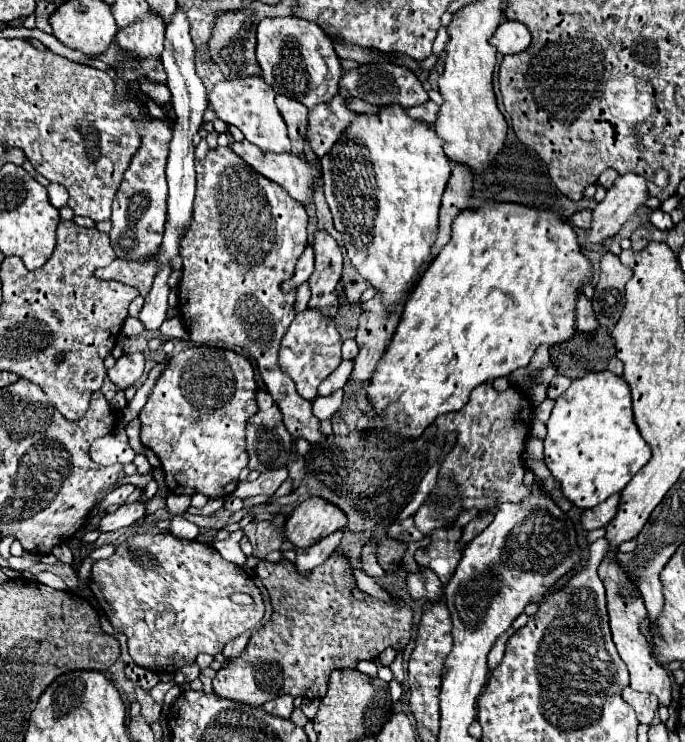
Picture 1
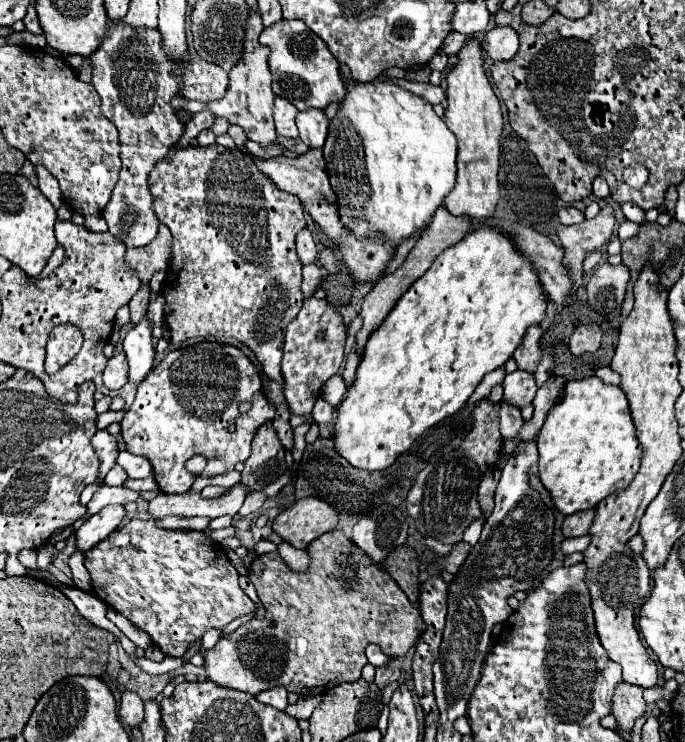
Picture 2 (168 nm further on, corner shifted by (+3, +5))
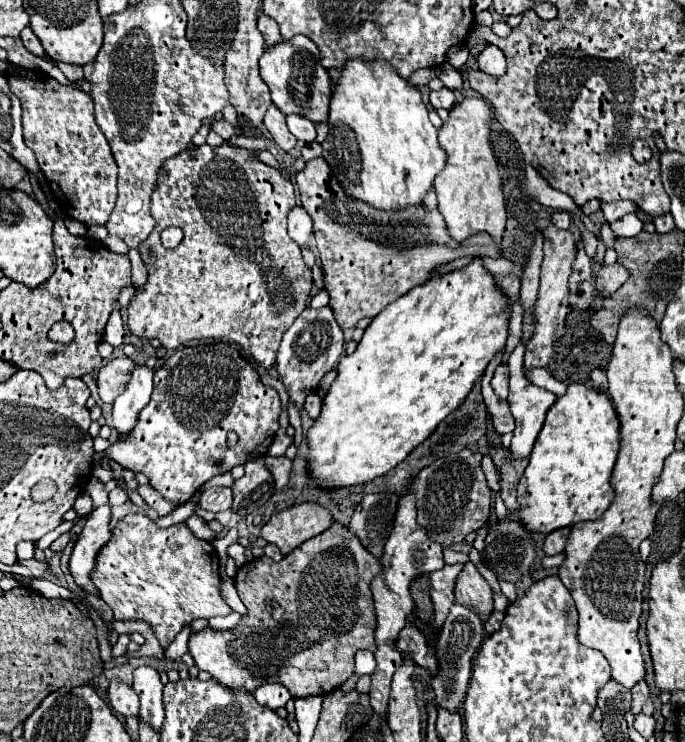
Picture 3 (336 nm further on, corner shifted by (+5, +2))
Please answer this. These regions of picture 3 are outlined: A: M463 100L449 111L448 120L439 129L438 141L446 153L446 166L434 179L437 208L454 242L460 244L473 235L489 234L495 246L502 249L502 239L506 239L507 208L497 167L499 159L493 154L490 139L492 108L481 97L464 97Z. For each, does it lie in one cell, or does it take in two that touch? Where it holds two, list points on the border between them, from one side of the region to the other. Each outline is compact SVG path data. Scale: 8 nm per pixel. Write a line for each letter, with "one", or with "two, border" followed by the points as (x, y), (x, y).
A: one

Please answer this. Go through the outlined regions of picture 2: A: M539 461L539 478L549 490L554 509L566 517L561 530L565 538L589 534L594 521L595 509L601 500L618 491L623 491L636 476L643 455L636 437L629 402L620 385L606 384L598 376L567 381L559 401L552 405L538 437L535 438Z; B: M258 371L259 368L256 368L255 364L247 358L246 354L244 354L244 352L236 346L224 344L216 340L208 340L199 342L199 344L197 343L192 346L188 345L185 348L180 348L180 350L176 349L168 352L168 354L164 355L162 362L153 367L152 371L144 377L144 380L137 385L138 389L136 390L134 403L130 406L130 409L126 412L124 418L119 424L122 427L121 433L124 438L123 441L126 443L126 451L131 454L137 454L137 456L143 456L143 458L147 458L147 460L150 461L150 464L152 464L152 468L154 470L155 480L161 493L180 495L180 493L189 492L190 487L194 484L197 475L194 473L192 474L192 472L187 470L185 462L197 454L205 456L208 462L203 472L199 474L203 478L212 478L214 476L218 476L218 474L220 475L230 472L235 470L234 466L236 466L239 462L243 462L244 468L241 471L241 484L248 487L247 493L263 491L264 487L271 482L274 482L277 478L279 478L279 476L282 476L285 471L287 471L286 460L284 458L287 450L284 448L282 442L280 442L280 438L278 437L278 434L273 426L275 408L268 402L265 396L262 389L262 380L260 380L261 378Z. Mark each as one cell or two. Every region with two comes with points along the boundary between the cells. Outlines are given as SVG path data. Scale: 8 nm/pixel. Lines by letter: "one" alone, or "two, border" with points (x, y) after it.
A: two, border (594, 509), (581, 509), (566, 515)
B: two, border (272, 420), (268, 419), (255, 430), (250, 443), (249, 456), (243, 462)

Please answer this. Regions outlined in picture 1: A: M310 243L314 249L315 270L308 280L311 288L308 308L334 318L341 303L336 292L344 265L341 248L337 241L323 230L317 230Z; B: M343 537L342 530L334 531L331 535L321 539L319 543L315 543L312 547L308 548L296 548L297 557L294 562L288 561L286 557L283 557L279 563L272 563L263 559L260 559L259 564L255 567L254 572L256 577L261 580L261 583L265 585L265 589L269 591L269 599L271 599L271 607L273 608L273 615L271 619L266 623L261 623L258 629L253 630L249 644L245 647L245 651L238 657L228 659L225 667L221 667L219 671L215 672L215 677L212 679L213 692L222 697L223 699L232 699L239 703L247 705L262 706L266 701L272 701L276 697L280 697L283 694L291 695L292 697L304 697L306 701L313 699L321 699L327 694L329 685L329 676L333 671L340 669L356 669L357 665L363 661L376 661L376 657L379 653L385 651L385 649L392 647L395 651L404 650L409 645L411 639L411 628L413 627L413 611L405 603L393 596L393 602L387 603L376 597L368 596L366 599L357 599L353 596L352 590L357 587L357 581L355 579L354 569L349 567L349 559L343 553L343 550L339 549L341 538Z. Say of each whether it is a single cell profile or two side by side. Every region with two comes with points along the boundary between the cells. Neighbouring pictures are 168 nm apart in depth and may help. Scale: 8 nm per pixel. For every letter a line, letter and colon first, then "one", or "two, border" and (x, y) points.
A: one
B: two, border (338, 548), (306, 575), (301, 575), (293, 567), (294, 562)

